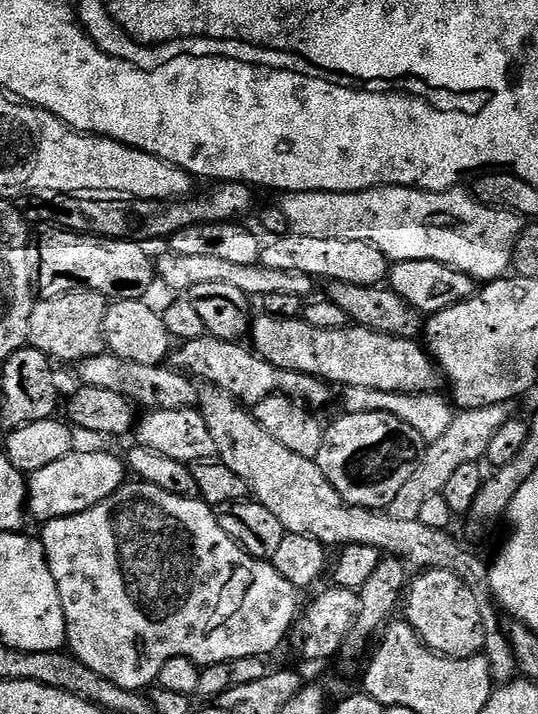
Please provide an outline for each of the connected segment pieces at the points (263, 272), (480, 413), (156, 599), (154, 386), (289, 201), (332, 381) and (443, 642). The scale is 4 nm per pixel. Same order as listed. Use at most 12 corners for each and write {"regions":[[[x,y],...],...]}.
{"regions":[[[171,250],[155,257],[157,281],[172,294],[227,282],[250,298],[313,295],[306,274],[237,266],[211,254]],[[508,404],[457,411],[386,512],[419,520],[458,466],[480,464]],[[128,482],[47,521],[67,647],[140,692],[302,608],[215,511]],[[105,350],[79,361],[81,385],[144,410],[196,404],[197,385],[164,364]],[[468,190],[289,192],[289,232],[370,242],[477,282],[521,217]],[[260,314],[250,344],[345,389],[436,394],[416,340]],[[446,569],[411,581],[403,619],[428,648],[484,651],[478,603]]]}

